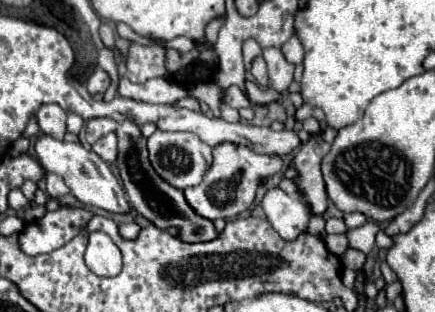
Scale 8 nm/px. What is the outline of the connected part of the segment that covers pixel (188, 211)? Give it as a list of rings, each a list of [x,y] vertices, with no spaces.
[[[122,121],[122,123],[118,123],[116,135],[118,135],[118,171],[120,171],[120,179],[122,179],[124,191],[128,195],[128,201],[132,203],[132,207],[142,217],[146,217],[150,223],[154,223],[158,229],[176,235],[184,243],[206,243],[206,241],[218,239],[220,233],[216,231],[214,223],[208,221],[206,217],[198,215],[188,205],[184,193],[180,189],[172,187],[168,181],[164,181],[154,171],[154,167],[148,159],[148,147],[146,147],[148,139],[142,135],[140,125],[136,125],[134,121]]]

